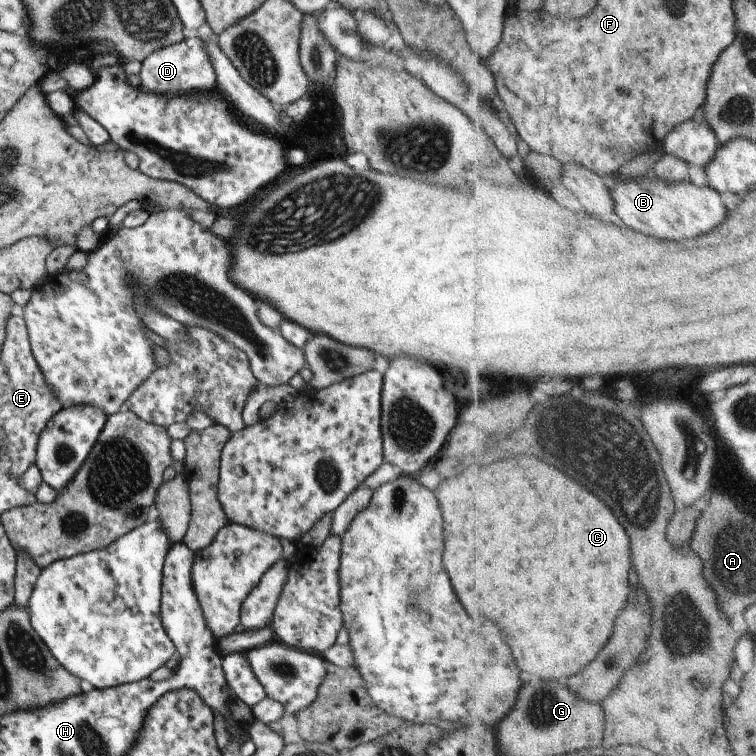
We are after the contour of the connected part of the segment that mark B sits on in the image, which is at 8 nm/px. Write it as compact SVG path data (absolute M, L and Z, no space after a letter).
M619 172L609 177L613 178L610 193L614 200L614 211L624 222L625 226L635 229L637 232L644 232L652 237L667 238L667 240L685 240L695 238L703 232L711 232L713 226L721 224L727 216L728 209L721 200L720 192L716 192L709 184L706 186L697 186L690 181L666 181L655 176L652 179L649 176L640 177L619 177Z

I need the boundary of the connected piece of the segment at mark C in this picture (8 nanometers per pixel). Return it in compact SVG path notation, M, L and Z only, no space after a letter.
M519 456L519 458L505 460L505 462L495 462L487 468L467 468L465 474L461 472L457 476L453 474L453 476L442 479L432 493L439 502L439 508L443 514L442 539L445 548L441 556L441 566L451 582L451 588L457 600L465 608L465 612L471 612L471 616L479 612L483 612L483 616L491 616L491 620L495 620L499 628L503 628L505 640L507 644L511 644L511 650L513 650L513 656L519 668L533 676L564 681L590 665L593 658L597 658L597 654L611 638L615 618L625 608L627 596L631 592L631 584L629 584L629 572L633 564L631 562L631 540L623 524L617 520L617 516L595 494L581 488L579 482L575 482L573 478L565 476L557 468L533 456Z

